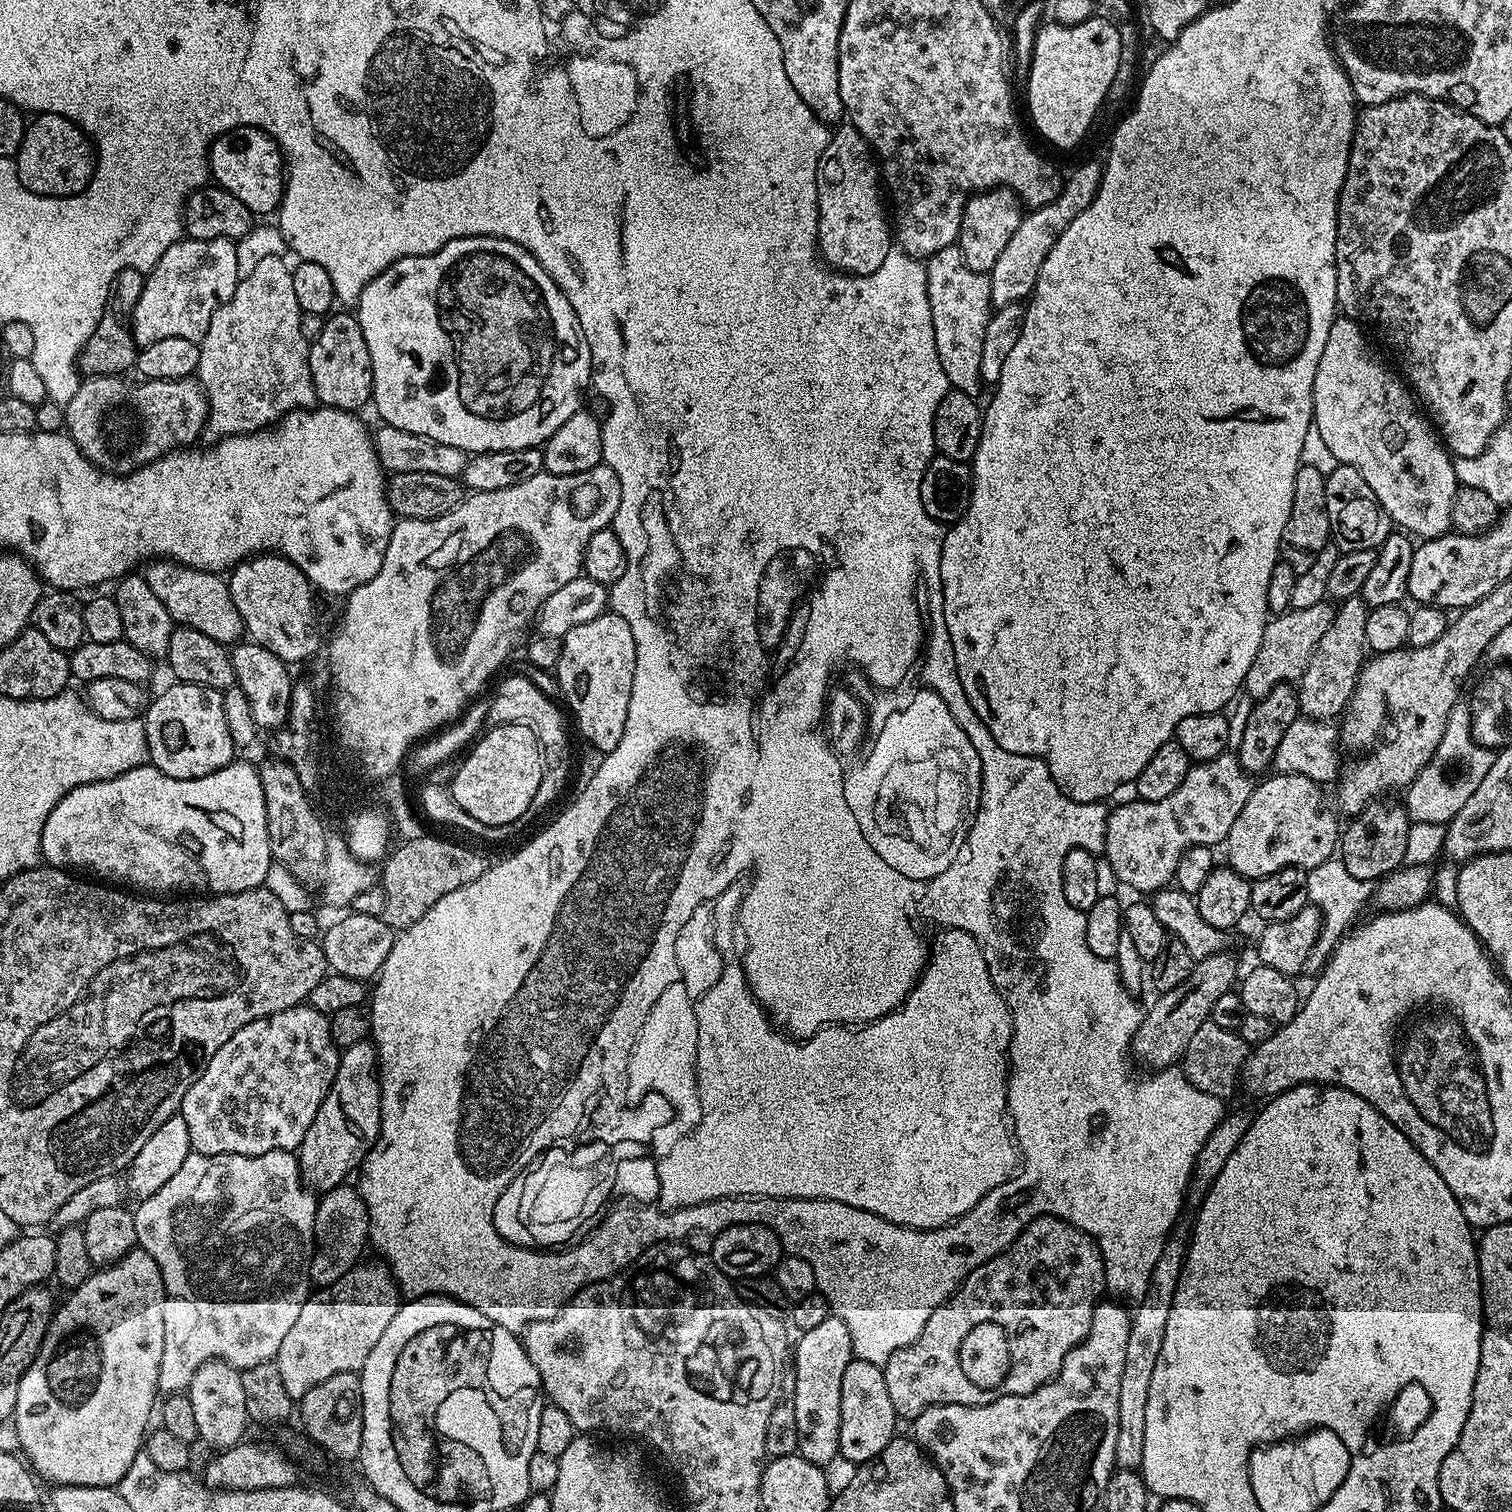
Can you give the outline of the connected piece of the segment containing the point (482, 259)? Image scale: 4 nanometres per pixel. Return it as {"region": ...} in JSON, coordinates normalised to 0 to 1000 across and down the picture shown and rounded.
{"region":[[[309,156],[295,160],[292,165],[281,169],[263,171],[250,184],[239,192],[234,204],[235,212],[239,216],[239,224],[242,224],[242,231],[245,231],[246,240],[246,264],[249,272],[254,280],[287,292],[295,292],[295,295],[303,295],[303,298],[310,300],[315,299],[331,299],[332,298],[348,298],[357,296],[377,276],[377,274],[384,272],[384,264],[390,257],[392,251],[392,235],[390,229],[384,218],[382,210],[374,200],[372,192],[358,179],[356,173],[347,164],[343,164],[337,159],[330,159],[326,156]]]}

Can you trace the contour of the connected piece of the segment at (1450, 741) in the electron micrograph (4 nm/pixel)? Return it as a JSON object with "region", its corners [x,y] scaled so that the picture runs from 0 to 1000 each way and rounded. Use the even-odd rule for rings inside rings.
{"region":[[[970,471],[960,472],[957,476],[956,483],[954,487],[954,490],[951,492],[951,496],[948,500],[948,503],[938,511],[936,517],[933,519],[929,523],[930,529],[929,534],[930,538],[935,544],[951,544],[957,545],[961,540],[967,536],[970,532],[970,528],[972,528],[978,519],[981,515],[987,507],[989,501],[989,497],[979,492],[975,492],[975,487],[972,483],[972,473]],[[960,504],[967,504],[968,505],[968,512],[967,514],[960,516],[956,514],[956,505]]]}

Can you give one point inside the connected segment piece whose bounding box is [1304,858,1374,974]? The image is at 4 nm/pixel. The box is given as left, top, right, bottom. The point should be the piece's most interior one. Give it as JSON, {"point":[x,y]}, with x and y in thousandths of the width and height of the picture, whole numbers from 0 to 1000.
{"point":[886,593]}

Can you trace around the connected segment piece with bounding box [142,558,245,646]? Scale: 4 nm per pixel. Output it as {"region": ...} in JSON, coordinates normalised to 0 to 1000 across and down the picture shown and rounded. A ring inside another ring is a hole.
{"region":[[[105,369],[101,370],[95,376],[94,380],[107,401],[112,403],[112,409],[117,413],[122,413],[128,417],[134,417],[136,422],[142,422],[142,425],[149,427],[155,427],[162,420],[160,406],[157,406],[157,401],[155,401],[155,396],[152,396],[151,385],[147,380],[128,377],[116,370]]]}

